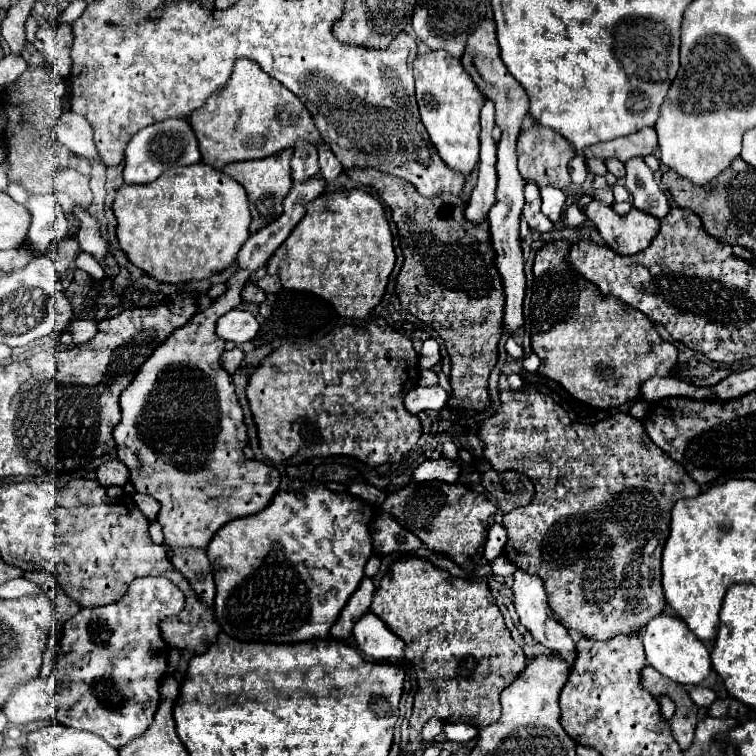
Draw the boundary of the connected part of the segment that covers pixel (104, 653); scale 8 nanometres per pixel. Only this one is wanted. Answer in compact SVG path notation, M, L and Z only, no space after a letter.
M163 576L137 578L129 586L127 594L113 604L81 608L63 626L63 638L57 646L51 676L47 680L37 678L29 684L23 684L21 688L17 686L17 692L13 692L9 702L3 706L5 716L15 726L23 726L33 720L59 722L63 726L101 734L113 748L121 748L153 722L159 702L159 682L165 674L169 656L169 648L165 648L165 642L159 634L159 622L161 618L179 614L181 608L183 592Z

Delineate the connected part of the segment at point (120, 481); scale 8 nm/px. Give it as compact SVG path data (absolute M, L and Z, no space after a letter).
M109 460L97 468L97 482L101 486L125 486L129 482L129 470L121 460Z

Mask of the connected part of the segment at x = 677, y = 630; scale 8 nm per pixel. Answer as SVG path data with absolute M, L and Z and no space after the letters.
M659 614L657 618L649 620L643 628L643 646L647 654L649 666L653 666L657 672L667 676L673 682L695 686L701 680L705 680L711 672L711 658L705 644L689 630L689 626L675 616Z

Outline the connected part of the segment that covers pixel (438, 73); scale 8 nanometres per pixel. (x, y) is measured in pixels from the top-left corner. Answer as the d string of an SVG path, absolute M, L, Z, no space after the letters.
M445 50L419 54L413 62L413 74L421 122L439 156L453 170L465 176L471 174L479 158L479 112L485 104L481 94L477 94L477 86L473 86L473 80L465 74L461 60Z

